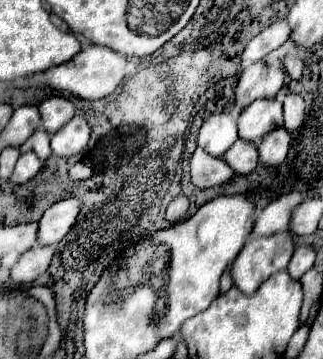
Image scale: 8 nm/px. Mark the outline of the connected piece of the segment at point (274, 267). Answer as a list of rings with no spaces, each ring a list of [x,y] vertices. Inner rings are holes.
[[[289,231],[251,239],[233,263],[233,283],[245,295],[253,295],[273,273],[287,269],[293,249],[293,237]]]

